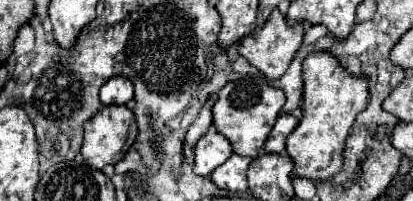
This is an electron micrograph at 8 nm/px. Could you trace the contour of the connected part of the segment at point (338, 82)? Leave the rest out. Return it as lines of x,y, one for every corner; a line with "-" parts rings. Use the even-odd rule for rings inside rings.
310,53
302,63
304,101
302,119
286,141
286,153
294,161
292,177
324,181
342,169
342,153
346,135
356,115
368,105
368,83
358,75
350,75
330,53

